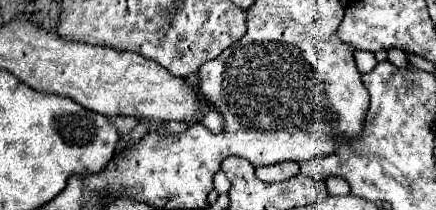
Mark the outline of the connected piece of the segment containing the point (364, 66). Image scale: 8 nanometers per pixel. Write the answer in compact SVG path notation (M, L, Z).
M357 50L355 52L355 62L357 62L357 68L359 68L361 74L371 72L375 68L375 64L377 64L375 56L371 52L365 52L365 50Z

